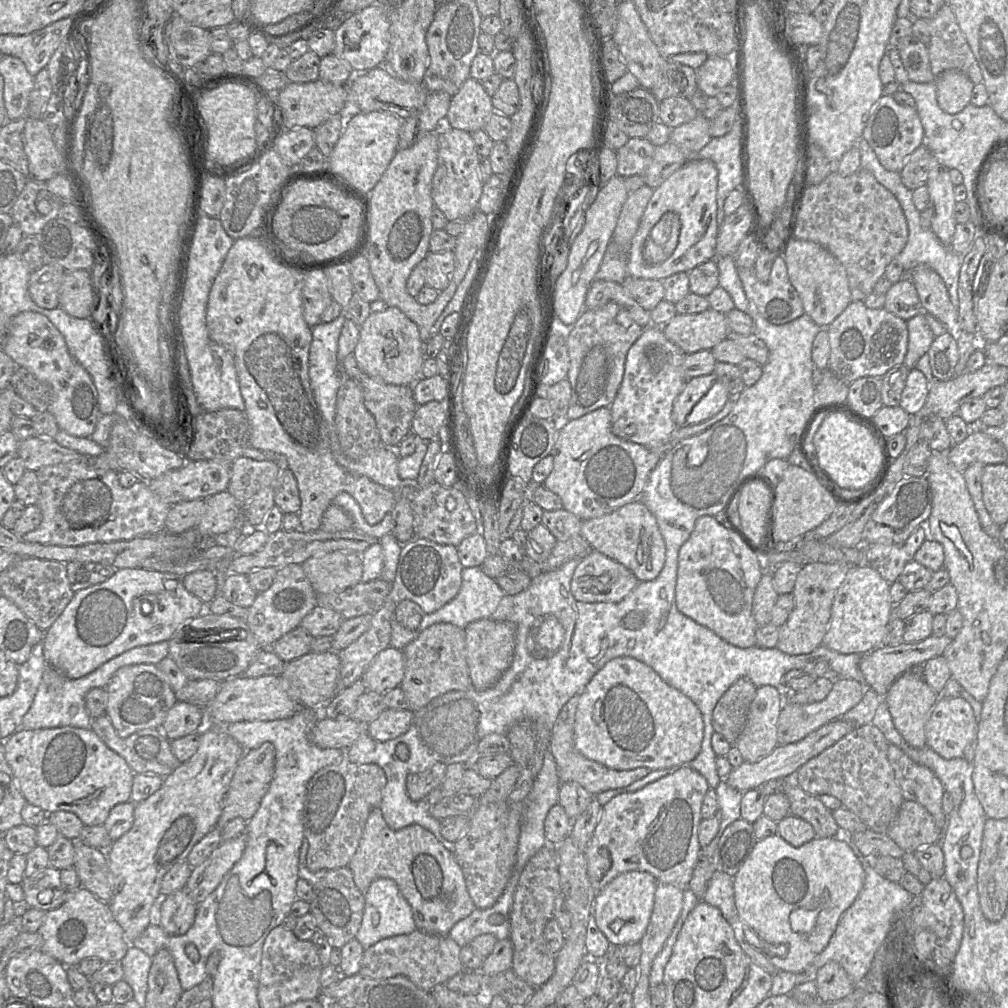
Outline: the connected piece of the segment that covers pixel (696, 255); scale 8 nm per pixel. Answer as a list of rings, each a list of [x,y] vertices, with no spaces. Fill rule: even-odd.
[[[689,159],[654,190],[628,249],[627,274],[663,280],[716,258],[718,170],[709,159]]]

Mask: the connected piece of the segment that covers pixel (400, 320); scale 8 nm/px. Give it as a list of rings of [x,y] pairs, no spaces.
[[[376,305],[375,309],[360,326],[360,334],[353,354],[363,373],[378,382],[394,385],[414,385],[422,376],[422,365],[425,360],[425,343],[420,338],[417,325],[399,308]]]

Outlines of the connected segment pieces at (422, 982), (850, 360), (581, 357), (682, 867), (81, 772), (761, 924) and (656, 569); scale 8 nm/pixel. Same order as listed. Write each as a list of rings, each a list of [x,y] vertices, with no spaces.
[[[416,929],[409,934],[381,939],[366,948],[363,952],[358,974],[372,979],[389,979],[402,976],[423,990],[431,990],[435,985],[445,984],[451,977],[466,970],[459,959],[460,949],[460,946],[448,935],[439,935]]]
[[[852,301],[826,330],[830,343],[828,369],[845,383],[852,383],[867,376],[882,377],[891,368],[904,362],[908,348],[907,321],[895,316],[885,308],[870,309],[864,301]]]
[[[613,302],[587,309],[573,326],[566,328],[571,398],[565,415],[569,420],[612,404],[623,378],[626,354],[643,329],[624,307]]]
[[[681,766],[639,790],[618,794],[603,805],[592,838],[585,849],[587,873],[596,892],[601,891],[618,875],[634,870],[648,872],[658,882],[687,888],[701,856],[698,829],[702,820],[701,806],[709,789],[703,775],[690,766]]]
[[[20,728],[4,741],[4,749],[5,759],[26,802],[38,806],[45,813],[68,811],[74,813],[84,826],[100,826],[115,805],[131,799],[134,772],[92,729]]]
[[[775,834],[757,841],[733,877],[734,901],[738,916],[757,933],[764,956],[776,969],[802,973],[826,948],[841,916],[859,895],[864,880],[862,864],[846,836],[815,837],[800,847],[793,847]]]
[[[636,499],[604,516],[582,520],[580,534],[592,549],[624,565],[639,581],[654,580],[664,566],[664,539],[654,515],[641,499]]]

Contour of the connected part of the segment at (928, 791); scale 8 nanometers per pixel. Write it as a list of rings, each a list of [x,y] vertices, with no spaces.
[[[890,743],[887,758],[904,800],[915,801],[924,806],[943,831],[948,816],[942,809],[944,787],[938,777],[928,767],[914,762],[899,747]]]

